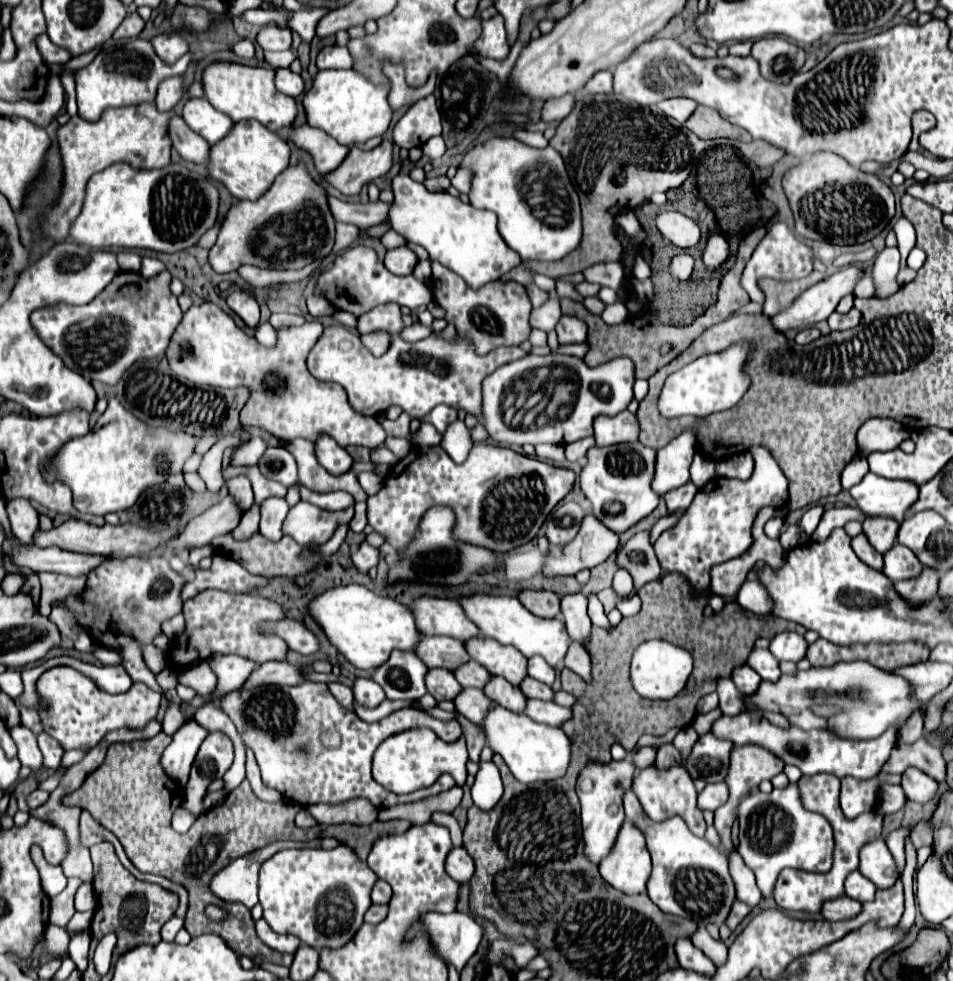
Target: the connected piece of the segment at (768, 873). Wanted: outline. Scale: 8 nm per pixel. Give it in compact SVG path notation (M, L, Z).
M796 784L774 788L770 794L752 792L738 806L740 834L738 854L754 872L762 896L772 896L774 882L782 868L802 868L808 872L828 872L832 866L832 828L824 816L808 812L800 804Z

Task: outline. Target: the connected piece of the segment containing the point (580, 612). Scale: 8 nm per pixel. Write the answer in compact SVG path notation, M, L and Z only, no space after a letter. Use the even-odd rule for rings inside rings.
M574 592L574 594L564 594L560 598L560 608L562 608L562 620L566 624L566 630L570 634L570 638L578 640L578 642L584 642L588 632L590 632L590 618L588 618L588 612L586 612L586 596L580 594L580 592Z

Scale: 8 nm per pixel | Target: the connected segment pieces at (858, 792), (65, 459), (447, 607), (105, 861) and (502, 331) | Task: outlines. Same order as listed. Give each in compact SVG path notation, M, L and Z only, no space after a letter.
M878 772L872 780L858 780L852 776L842 778L840 806L848 818L856 818L858 814L872 812L878 806L878 792L883 784L900 784L901 776Z
M116 398L108 402L105 412L96 425L80 438L66 442L58 454L44 466L44 476L66 482L74 492L74 506L80 512L108 514L122 512L136 504L138 496L156 484L164 484L168 474L182 472L184 462L194 454L194 446L202 436L188 434L186 430L172 432L168 428L156 428L138 420Z
M420 596L410 606L416 628L420 634L444 634L452 636L460 642L480 634L476 624L466 618L464 610L456 600L436 598L436 596Z
M100 842L90 846L90 855L94 866L93 886L98 894L98 907L94 913L94 920L90 926L92 932L92 946L108 934L114 932L118 936L112 962L116 962L128 950L140 944L158 944L160 942L160 928L168 922L176 908L178 908L178 894L164 890L158 884L140 882L136 880L118 860L114 846L110 842Z
M432 262L432 294L434 302L444 310L444 320L454 324L462 338L470 340L476 354L488 354L498 346L516 346L528 340L530 324L528 316L532 304L528 300L526 288L514 280L496 280L478 290L472 290L458 274L444 268L440 262Z

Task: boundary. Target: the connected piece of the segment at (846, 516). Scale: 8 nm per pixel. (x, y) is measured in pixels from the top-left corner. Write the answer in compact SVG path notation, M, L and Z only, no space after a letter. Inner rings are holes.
M836 506L836 508L824 510L818 528L812 532L812 540L820 542L820 540L828 538L834 528L842 528L848 520L864 520L864 514L852 506L842 506L842 508Z

